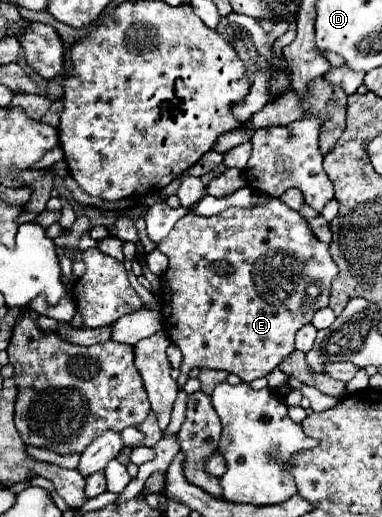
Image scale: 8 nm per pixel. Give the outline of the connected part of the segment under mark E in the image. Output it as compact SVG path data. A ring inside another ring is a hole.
M269 199L265 205L257 205L257 207L251 207L251 209L241 209L241 207L227 207L225 211L213 215L213 217L201 217L201 215L195 215L193 211L185 213L173 227L171 235L157 245L157 249L161 253L165 253L169 257L169 267L163 275L163 309L161 309L161 315L163 315L163 321L165 321L165 331L169 333L171 341L181 349L183 353L183 361L181 361L181 367L179 369L180 375L177 379L178 389L183 389L189 374L189 371L193 367L207 367L207 369L223 369L227 373L235 373L243 383L251 383L253 379L259 379L259 377L265 377L269 375L291 351L295 351L293 343L295 343L295 333L307 325L311 321L311 317L315 315L317 309L323 309L329 305L329 295L331 295L331 281L337 277L337 265L333 263L331 255L329 255L329 245L319 241L307 219L303 219L297 211L293 211L291 207L287 207L283 201L279 199ZM315 289L315 297L309 297L309 291Z

